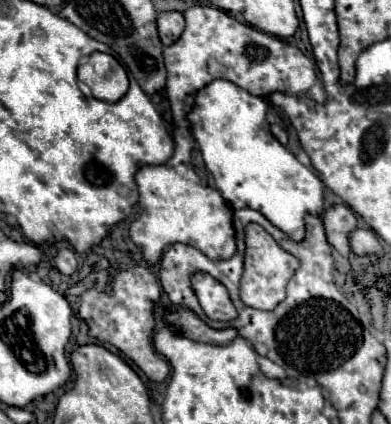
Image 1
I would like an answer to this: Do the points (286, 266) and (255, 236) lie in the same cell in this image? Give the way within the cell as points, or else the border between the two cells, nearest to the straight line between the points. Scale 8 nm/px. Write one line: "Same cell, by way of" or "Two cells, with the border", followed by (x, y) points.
Same cell, by way of (269, 253)

